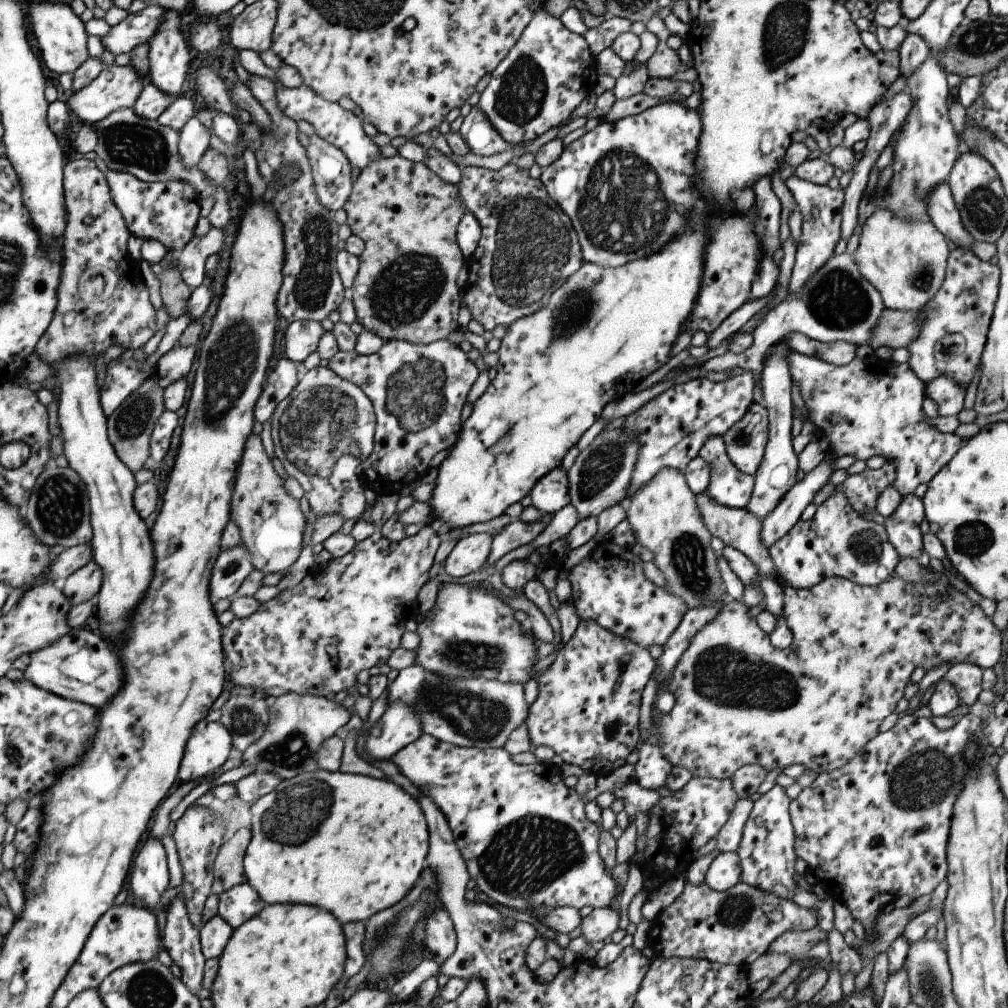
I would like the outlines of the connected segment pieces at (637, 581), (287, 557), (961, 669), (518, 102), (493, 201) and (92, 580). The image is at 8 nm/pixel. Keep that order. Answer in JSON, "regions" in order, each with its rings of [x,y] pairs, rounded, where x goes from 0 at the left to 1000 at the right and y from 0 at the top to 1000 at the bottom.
{"regions":[[[[598,534],[580,553],[566,563],[562,573],[566,583],[567,599],[575,615],[591,617],[600,625],[605,625],[616,633],[624,634],[639,644],[646,639],[657,642],[676,617],[678,609],[683,606],[683,601],[673,591],[663,588],[658,582],[653,582],[640,573],[637,557],[626,549],[624,542],[614,542],[603,534]]],[[[249,431],[243,436],[240,453],[234,464],[226,515],[235,521],[238,539],[247,549],[251,563],[263,570],[268,567],[281,568],[293,558],[300,545],[299,530],[303,518],[297,507],[296,496],[289,494],[280,483],[280,475],[271,467],[258,432]]],[[[952,657],[943,660],[934,674],[942,677],[949,686],[950,700],[954,701],[954,707],[969,694],[969,688],[973,687],[974,663],[965,658]]],[[[537,10],[527,17],[513,42],[486,71],[487,77],[476,92],[473,105],[504,144],[524,141],[543,131],[545,127],[559,123],[573,103],[588,93],[592,76],[590,65],[591,59],[584,53],[578,36],[563,30],[555,18],[543,15]]],[[[509,160],[502,162],[492,170],[479,166],[462,165],[456,171],[453,183],[456,197],[461,203],[463,210],[471,214],[477,227],[471,248],[464,257],[467,264],[463,265],[462,268],[464,278],[459,284],[459,298],[461,304],[467,309],[467,315],[477,321],[480,327],[487,328],[494,321],[506,322],[517,314],[528,313],[544,299],[544,295],[547,294],[547,291],[551,287],[554,287],[557,282],[561,280],[561,277],[564,276],[577,263],[575,244],[569,226],[565,221],[565,216],[557,208],[557,205],[550,198],[547,198],[539,182],[534,177],[530,178],[526,176],[524,171],[524,168],[515,167]]],[[[90,555],[84,562],[71,567],[62,575],[58,582],[69,601],[84,597],[94,592],[101,576],[101,567],[95,558]]]]}

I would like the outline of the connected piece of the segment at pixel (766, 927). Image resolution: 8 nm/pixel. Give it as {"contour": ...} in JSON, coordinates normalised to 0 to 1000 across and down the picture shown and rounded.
{"contour":[[[735,873],[718,884],[705,883],[698,875],[687,878],[679,875],[676,887],[670,891],[654,908],[649,907],[644,915],[642,924],[642,938],[649,948],[692,950],[702,953],[728,956],[732,959],[744,957],[749,950],[759,945],[761,938],[780,923],[803,923],[811,920],[809,904],[794,900],[794,897],[783,892],[774,892],[768,887],[747,881]]]}

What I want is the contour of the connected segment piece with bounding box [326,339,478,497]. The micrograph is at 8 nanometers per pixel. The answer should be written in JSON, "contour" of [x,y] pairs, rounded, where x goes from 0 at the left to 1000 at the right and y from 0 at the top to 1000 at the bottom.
{"contour":[[[388,336],[380,338],[373,348],[365,352],[336,346],[324,356],[323,364],[337,376],[354,382],[368,398],[371,407],[371,429],[368,433],[368,444],[358,455],[357,462],[361,483],[369,486],[374,493],[396,490],[404,481],[414,481],[427,473],[426,456],[434,448],[445,446],[452,438],[457,422],[456,406],[462,400],[461,394],[474,370],[470,360],[463,356],[462,349],[444,336],[423,342]]]}

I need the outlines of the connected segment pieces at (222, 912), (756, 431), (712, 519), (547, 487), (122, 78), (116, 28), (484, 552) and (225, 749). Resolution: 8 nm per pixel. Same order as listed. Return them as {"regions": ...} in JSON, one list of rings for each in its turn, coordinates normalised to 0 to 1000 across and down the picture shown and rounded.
{"regions":[[[[240,875],[216,889],[214,907],[232,922],[246,911],[253,909],[262,899],[263,896],[249,879]]],[[[747,398],[738,412],[715,435],[727,462],[737,470],[747,472],[755,458],[762,436],[759,404]]],[[[699,487],[691,489],[689,492],[690,501],[694,508],[697,520],[704,530],[713,534],[718,542],[722,542],[736,548],[750,562],[755,573],[768,569],[771,572],[771,567],[768,564],[765,553],[762,551],[762,546],[754,537],[754,524],[756,515],[747,512],[741,505],[723,504],[722,502],[713,500],[708,497]]],[[[557,462],[540,470],[524,488],[529,501],[537,510],[550,510],[565,498],[562,466]]],[[[104,64],[99,72],[82,87],[67,97],[68,109],[84,124],[93,124],[116,108],[131,107],[147,75],[136,73],[130,64]]],[[[148,4],[135,13],[126,13],[120,22],[109,26],[101,37],[96,38],[101,47],[113,56],[128,54],[138,43],[147,42],[160,21],[161,8],[156,4]]],[[[467,529],[456,534],[440,556],[441,568],[455,573],[479,563],[486,549],[487,537],[488,532],[483,529]]],[[[199,713],[186,733],[176,765],[180,777],[193,774],[217,762],[231,747],[228,728],[216,717]]]]}

